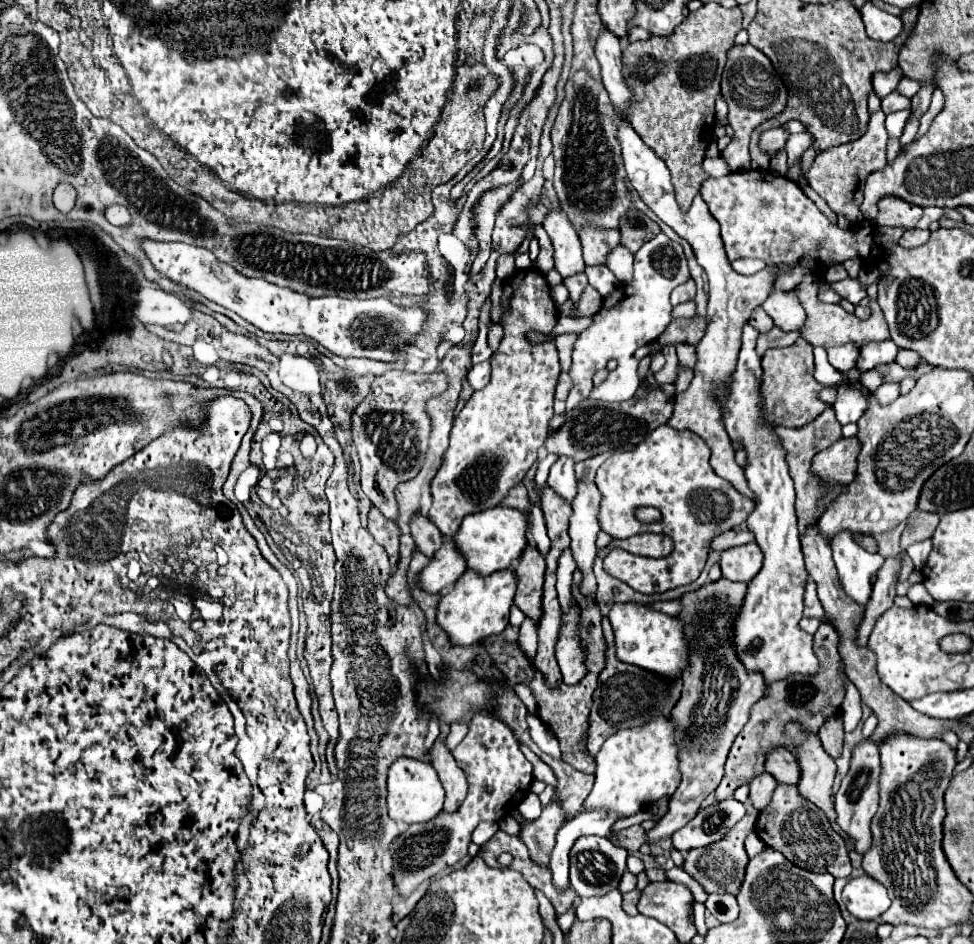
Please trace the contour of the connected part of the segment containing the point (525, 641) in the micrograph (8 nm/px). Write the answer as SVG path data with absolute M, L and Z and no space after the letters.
M525 618L525 622L521 624L521 630L519 630L519 648L525 650L525 656L527 660L533 660L535 654L537 654L537 626L533 620Z

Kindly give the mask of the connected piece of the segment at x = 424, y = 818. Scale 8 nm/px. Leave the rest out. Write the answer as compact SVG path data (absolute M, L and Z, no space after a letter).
M399 758L393 762L389 768L389 794L387 794L387 806L389 806L389 816L397 822L405 824L423 824L433 820L441 810L443 810L443 798L445 790L439 782L439 776L433 766L423 764L419 760L407 760Z

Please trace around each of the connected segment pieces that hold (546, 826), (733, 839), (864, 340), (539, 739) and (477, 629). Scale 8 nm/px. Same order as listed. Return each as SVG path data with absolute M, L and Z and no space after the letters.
M553 794L551 802L543 808L543 814L535 822L525 824L523 842L537 866L549 866L549 858L555 846L555 834L567 820L569 818L557 800L557 794Z
M747 802L745 808L747 808L747 814L729 830L729 834L727 834L725 838L721 838L719 842L707 846L707 848L687 852L687 856L685 856L685 866L683 866L683 870L685 870L693 880L697 880L697 882L703 886L703 890L705 890L707 894L721 894L721 890L725 890L725 892L737 896L739 886L743 884L745 866L747 866L747 862L749 862L749 856L747 856L747 852L745 852L745 848L743 848L743 842L745 842L745 838L753 832L755 822L757 822L757 816L759 816L759 812L753 808L751 802Z
M805 276L805 280L795 288L795 294L797 298L801 300L805 312L807 312L807 320L805 324L801 326L801 336L811 344L811 346L823 346L823 348L829 348L829 346L843 346L847 342L853 342L857 348L869 344L869 342L883 342L889 338L889 328L885 324L885 318L883 318L883 312L877 303L877 282L871 284L867 288L867 295L871 298L871 318L867 320L859 320L855 314L849 314L845 312L845 308L841 308L839 304L823 304L819 302L817 298L817 292L815 292L815 280L811 280L815 276Z
M529 714L529 730L531 730L531 738L533 742L547 754L553 754L555 758L561 758L561 750L559 750L559 742L555 738L555 734L537 718Z
M467 570L455 584L455 588L445 594L437 608L437 624L449 634L451 642L457 646L469 646L481 642L483 638L503 632L509 624L509 608L517 590L517 576L513 570L499 570L489 576L481 576L475 570Z

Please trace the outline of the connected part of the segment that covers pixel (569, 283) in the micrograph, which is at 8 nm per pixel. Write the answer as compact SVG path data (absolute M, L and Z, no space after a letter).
M581 274L581 276L573 276L573 278L565 280L565 286L567 286L567 288L569 288L569 292L571 292L571 302L577 306L579 298L581 298L581 292L583 292L583 290L585 290L585 286L587 286L585 274Z

